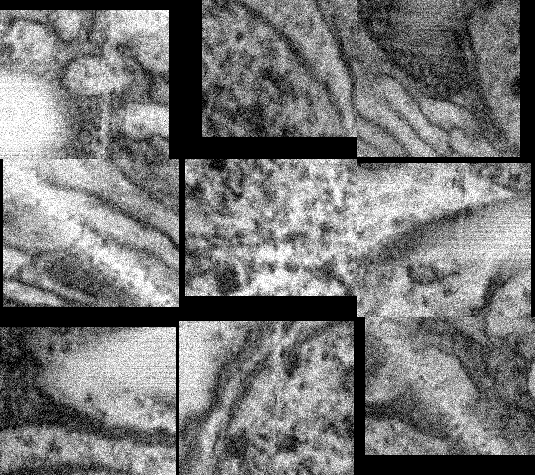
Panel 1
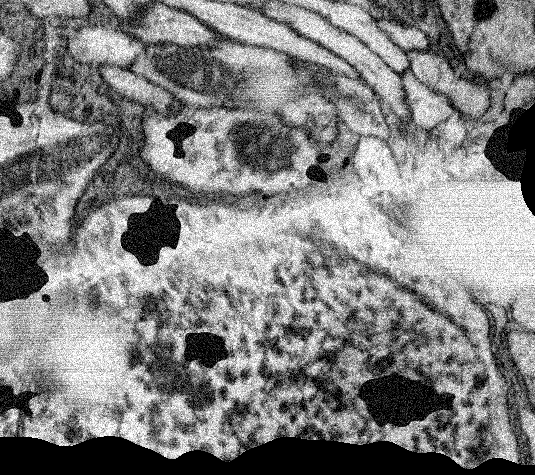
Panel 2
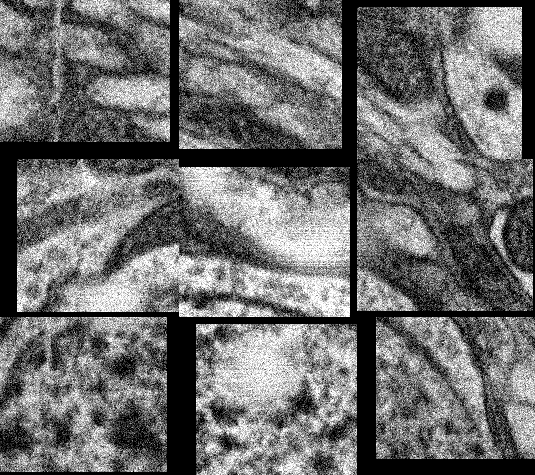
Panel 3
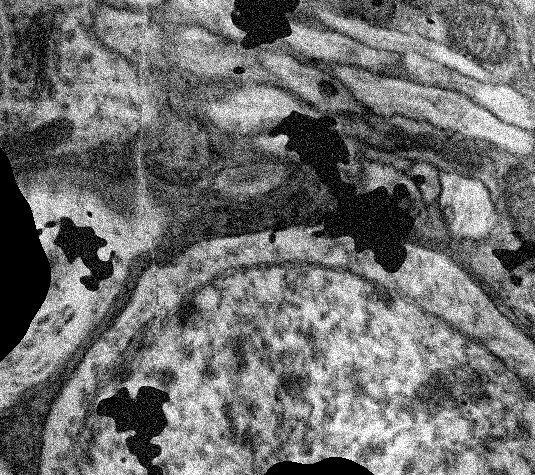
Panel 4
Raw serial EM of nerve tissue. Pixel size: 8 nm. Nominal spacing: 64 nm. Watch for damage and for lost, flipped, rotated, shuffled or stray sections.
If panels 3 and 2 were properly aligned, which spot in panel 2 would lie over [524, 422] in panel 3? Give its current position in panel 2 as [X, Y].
[527, 350]

